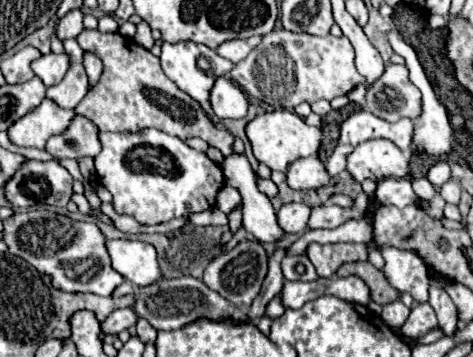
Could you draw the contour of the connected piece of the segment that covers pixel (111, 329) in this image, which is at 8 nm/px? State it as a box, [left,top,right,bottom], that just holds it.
[100,307,138,335]

